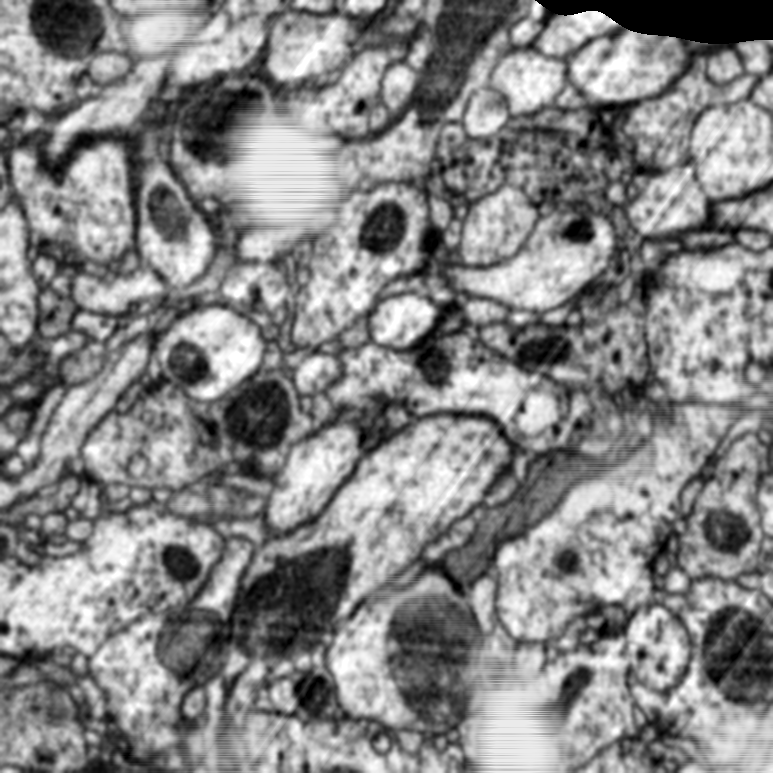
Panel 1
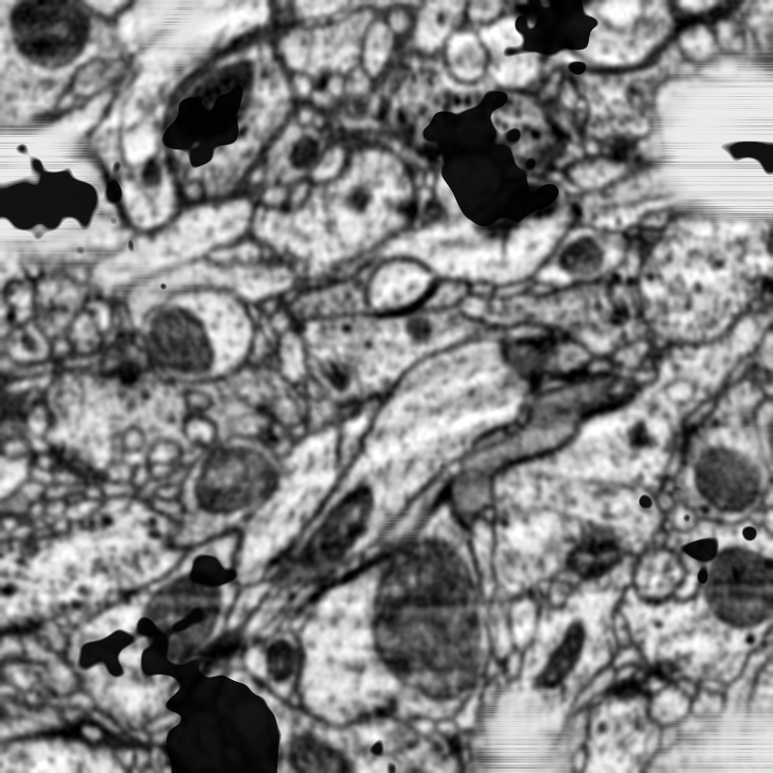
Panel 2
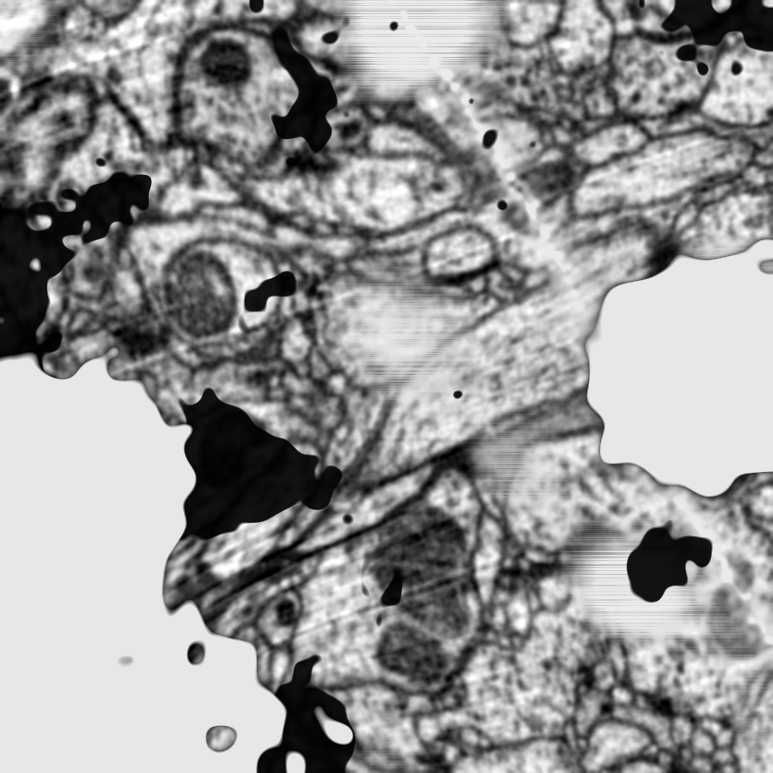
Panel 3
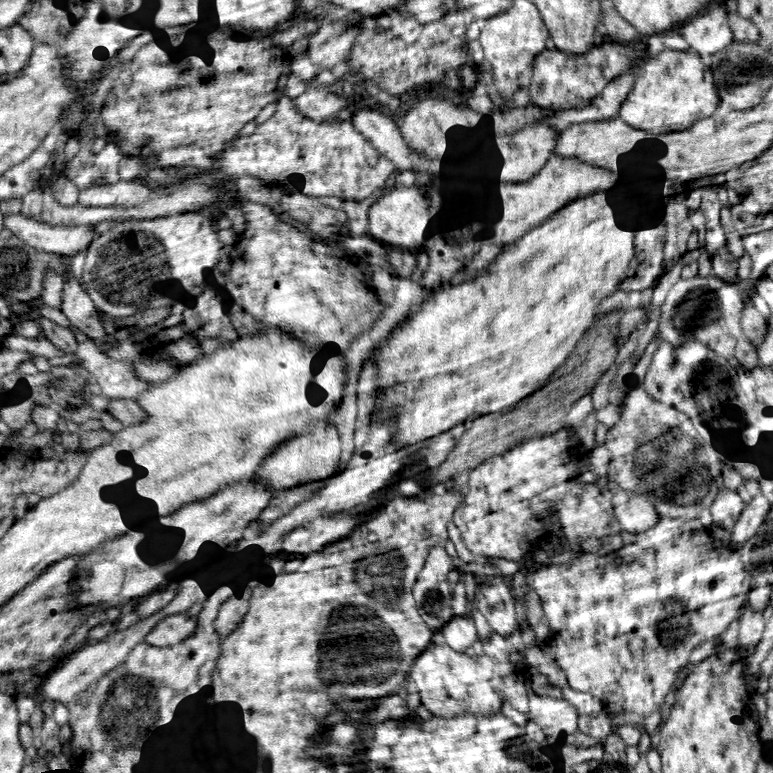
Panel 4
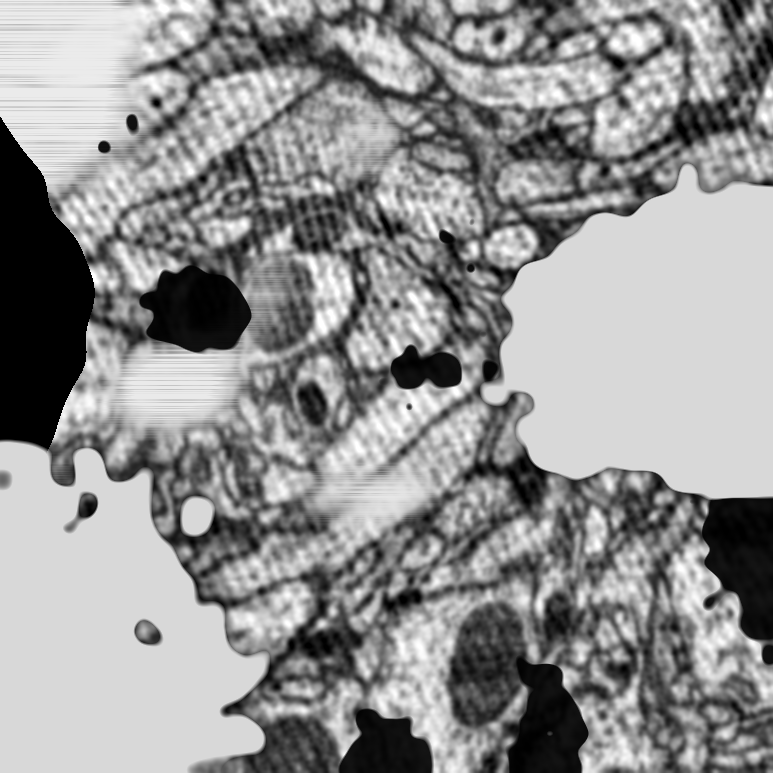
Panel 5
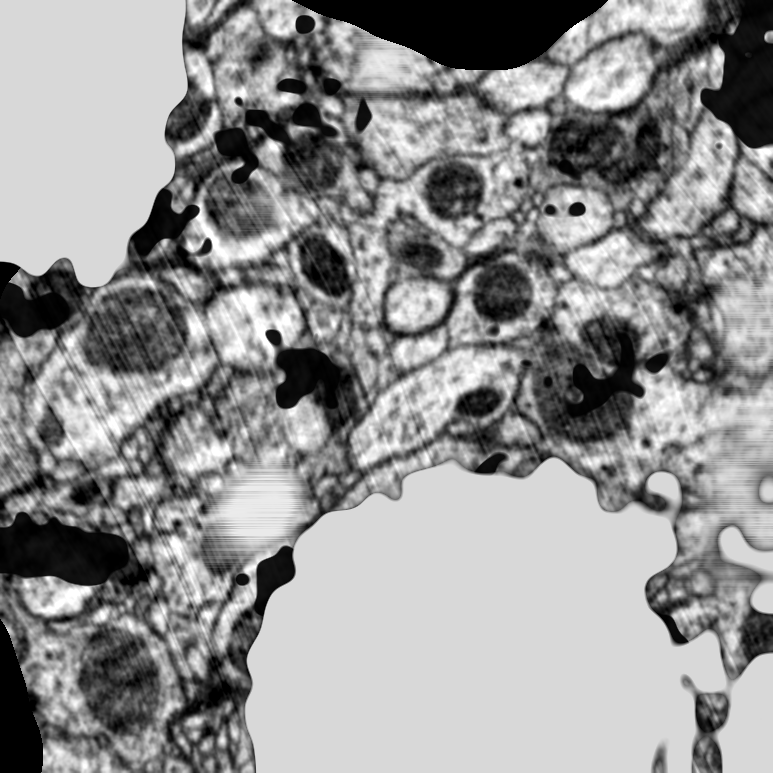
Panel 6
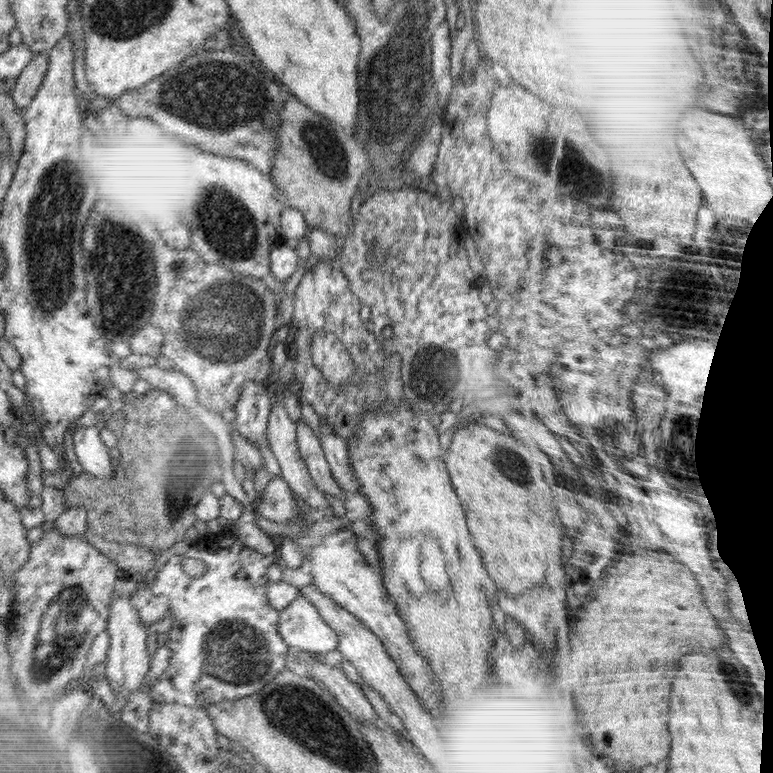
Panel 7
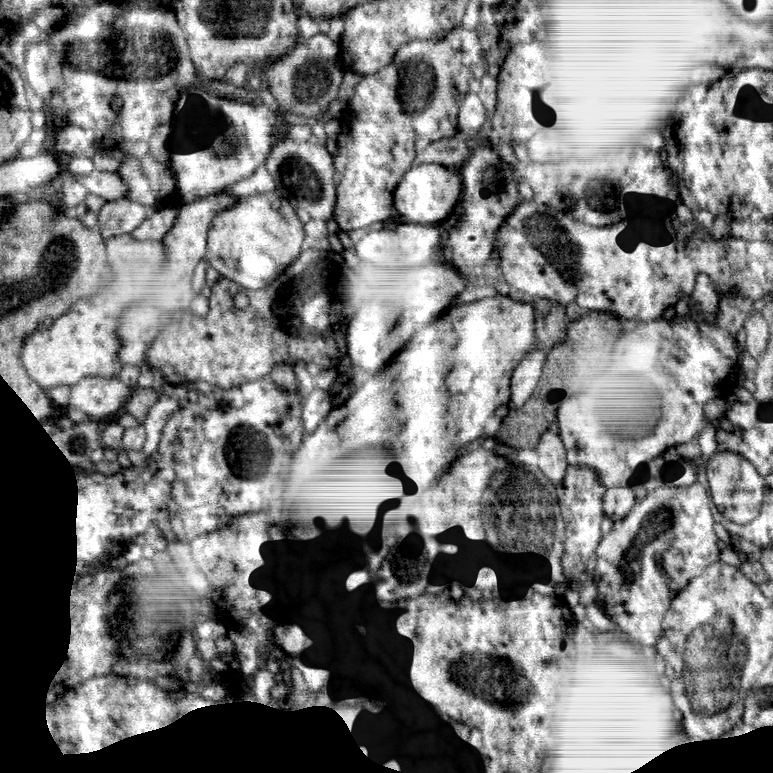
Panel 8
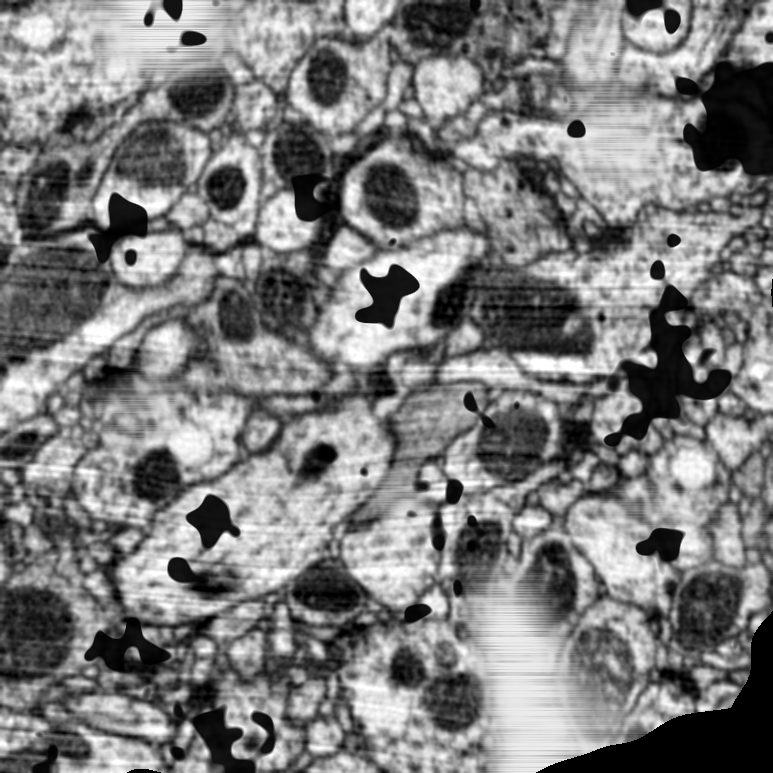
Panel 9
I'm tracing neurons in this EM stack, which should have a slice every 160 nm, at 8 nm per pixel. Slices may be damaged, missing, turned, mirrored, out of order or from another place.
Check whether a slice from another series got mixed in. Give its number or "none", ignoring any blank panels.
7

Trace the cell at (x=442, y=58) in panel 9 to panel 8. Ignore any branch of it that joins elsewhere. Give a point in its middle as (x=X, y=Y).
(x=536, y=80)

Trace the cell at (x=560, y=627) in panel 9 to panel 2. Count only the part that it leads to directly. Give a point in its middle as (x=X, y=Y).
(x=573, y=645)

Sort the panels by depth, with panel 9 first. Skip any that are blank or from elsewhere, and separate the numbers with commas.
9, 6, 8, 1, 2, 3, 4, 5

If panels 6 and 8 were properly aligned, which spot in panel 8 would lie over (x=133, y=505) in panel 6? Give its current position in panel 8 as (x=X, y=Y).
(x=145, y=427)

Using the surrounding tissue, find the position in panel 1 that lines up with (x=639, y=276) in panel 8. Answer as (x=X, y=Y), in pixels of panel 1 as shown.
(x=589, y=432)

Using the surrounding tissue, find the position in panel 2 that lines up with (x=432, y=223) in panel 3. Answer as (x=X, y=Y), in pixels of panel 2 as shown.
(x=382, y=251)

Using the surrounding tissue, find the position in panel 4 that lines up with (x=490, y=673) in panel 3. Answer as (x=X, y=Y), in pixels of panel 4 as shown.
(x=443, y=667)

